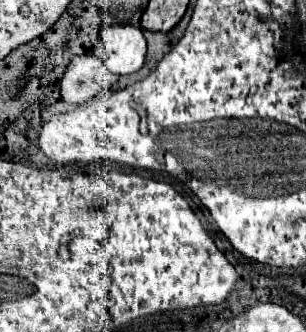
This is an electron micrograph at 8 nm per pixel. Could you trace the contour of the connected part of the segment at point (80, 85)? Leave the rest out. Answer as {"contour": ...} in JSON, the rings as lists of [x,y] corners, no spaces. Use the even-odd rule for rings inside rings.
{"contour":[[[74,56],[60,80],[60,94],[70,104],[84,104],[100,88],[110,86],[110,78],[112,74],[98,56]]]}

